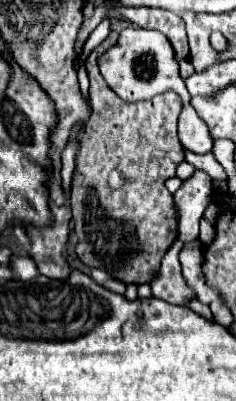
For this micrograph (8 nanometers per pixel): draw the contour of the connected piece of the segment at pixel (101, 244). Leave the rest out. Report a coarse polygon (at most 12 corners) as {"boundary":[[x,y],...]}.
{"boundary":[[86,58],[76,254],[150,282],[178,236],[172,90],[124,102]]}

